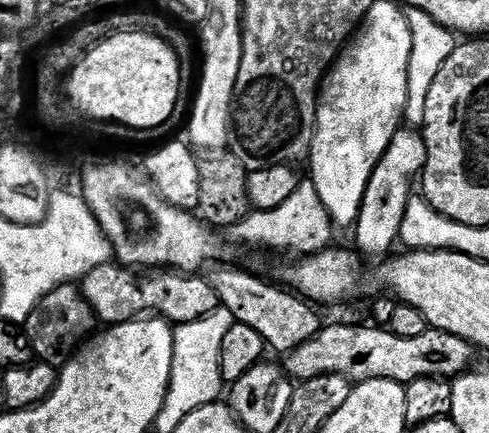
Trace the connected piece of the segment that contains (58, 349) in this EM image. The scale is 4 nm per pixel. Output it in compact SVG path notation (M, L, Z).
M69 282L58 286L30 314L30 318L22 325L23 335L28 337L28 347L33 357L45 364L63 366L70 357L93 335L98 321L92 313L92 307L86 302L83 291L75 283Z

